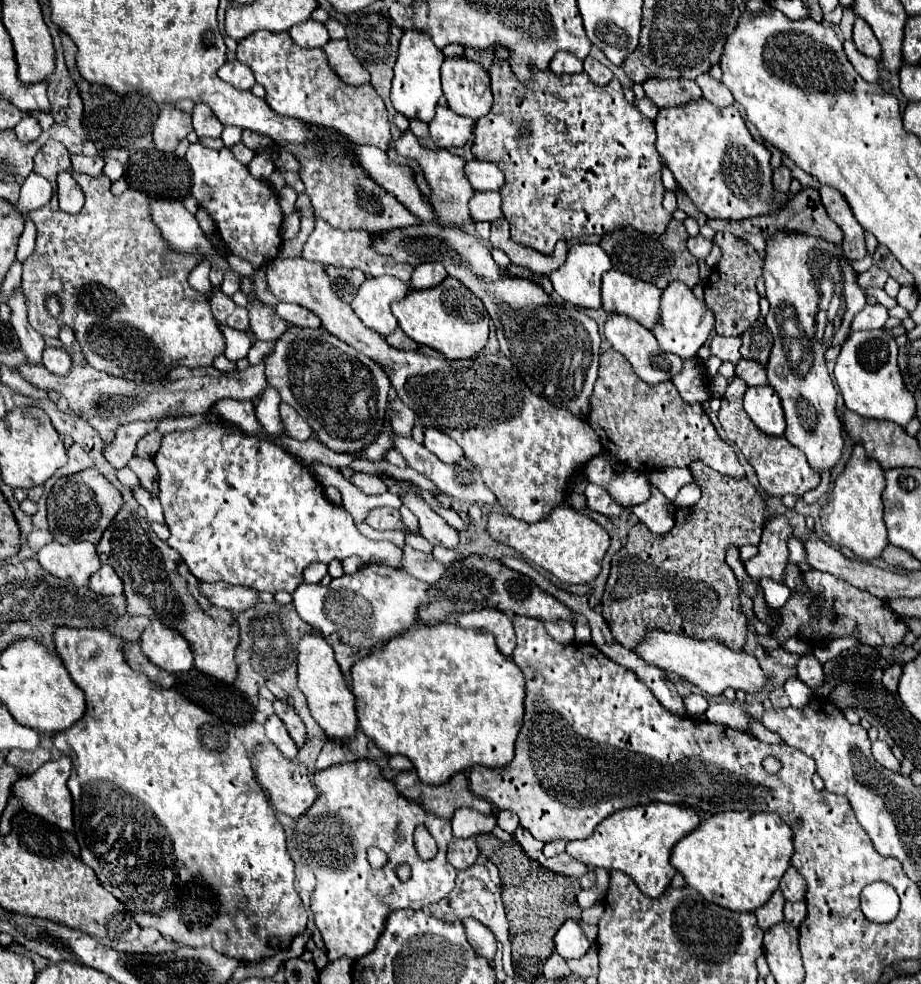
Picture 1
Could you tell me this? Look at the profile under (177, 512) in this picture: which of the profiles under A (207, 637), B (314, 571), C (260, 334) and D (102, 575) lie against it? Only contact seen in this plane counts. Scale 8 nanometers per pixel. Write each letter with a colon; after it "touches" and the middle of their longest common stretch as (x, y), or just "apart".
A: touches (180, 556)
B: touches (309, 564)
C: apart
D: apart

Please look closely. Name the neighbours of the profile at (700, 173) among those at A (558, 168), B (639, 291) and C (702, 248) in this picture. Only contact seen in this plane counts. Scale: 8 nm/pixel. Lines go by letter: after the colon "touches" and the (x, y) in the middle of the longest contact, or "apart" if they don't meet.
A: touches (655, 143)
B: apart
C: apart

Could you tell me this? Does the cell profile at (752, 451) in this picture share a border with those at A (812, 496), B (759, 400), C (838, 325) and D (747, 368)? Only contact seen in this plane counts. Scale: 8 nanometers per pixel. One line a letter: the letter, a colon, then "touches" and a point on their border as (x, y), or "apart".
A: touches (813, 488)
B: touches (752, 420)
C: touches (804, 455)
D: touches (742, 379)

